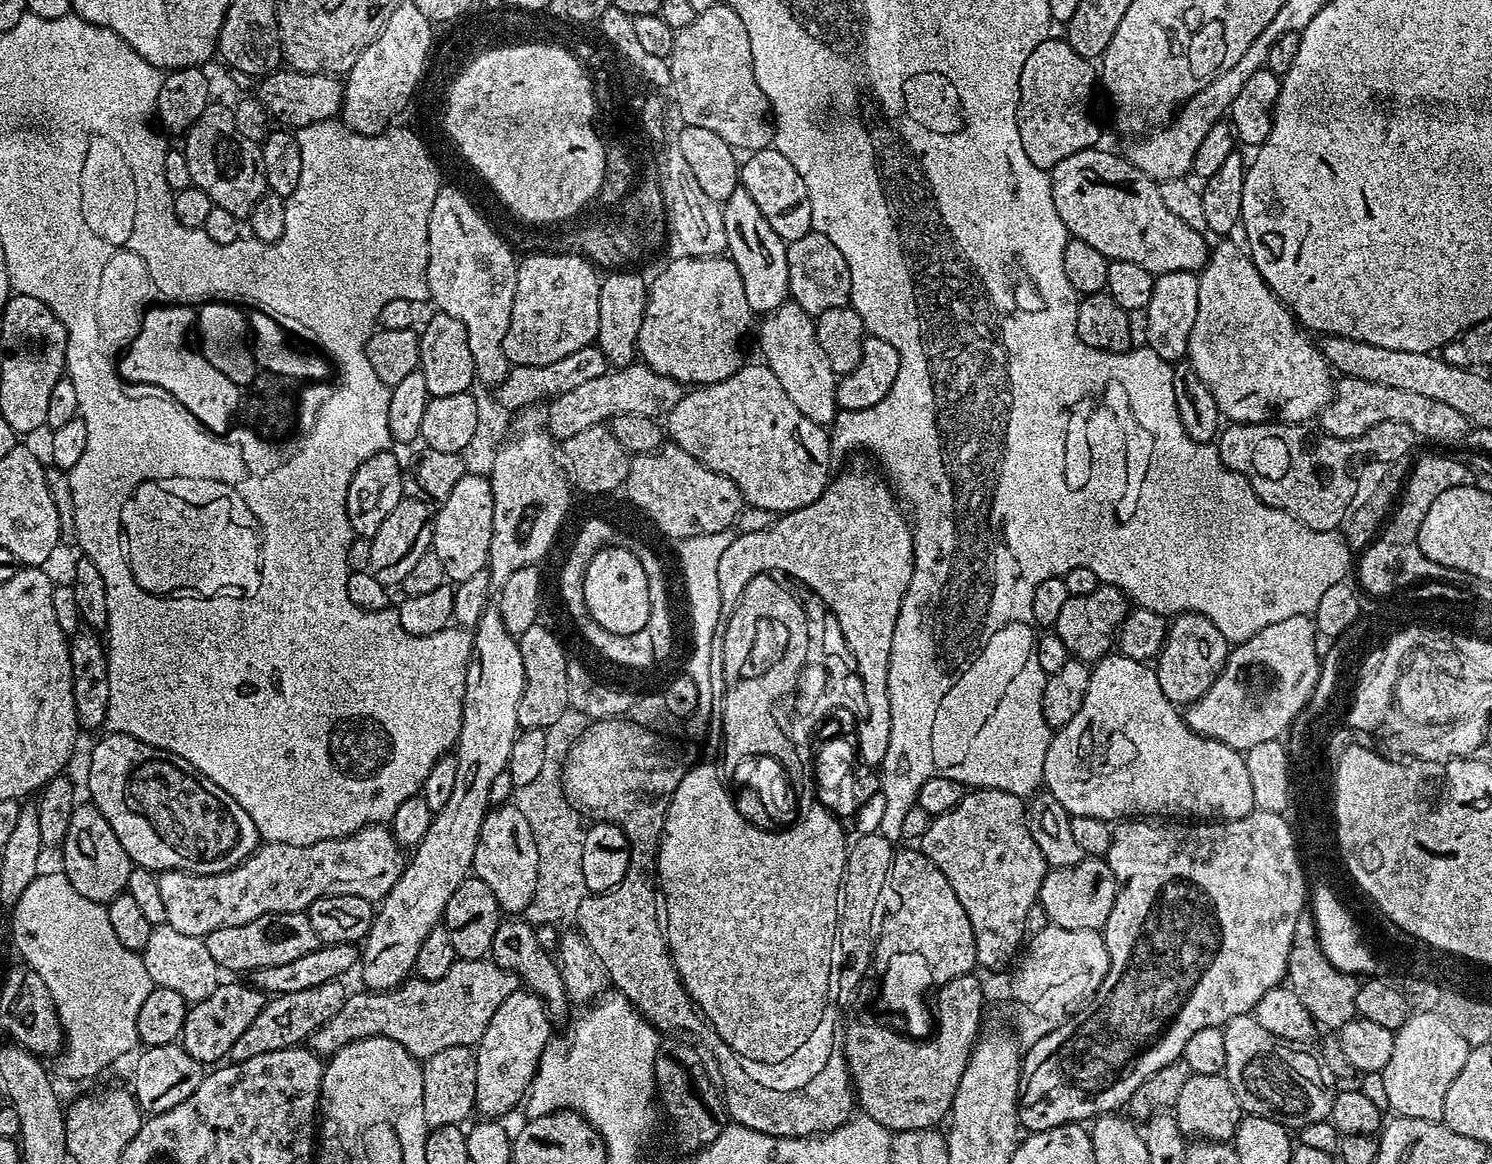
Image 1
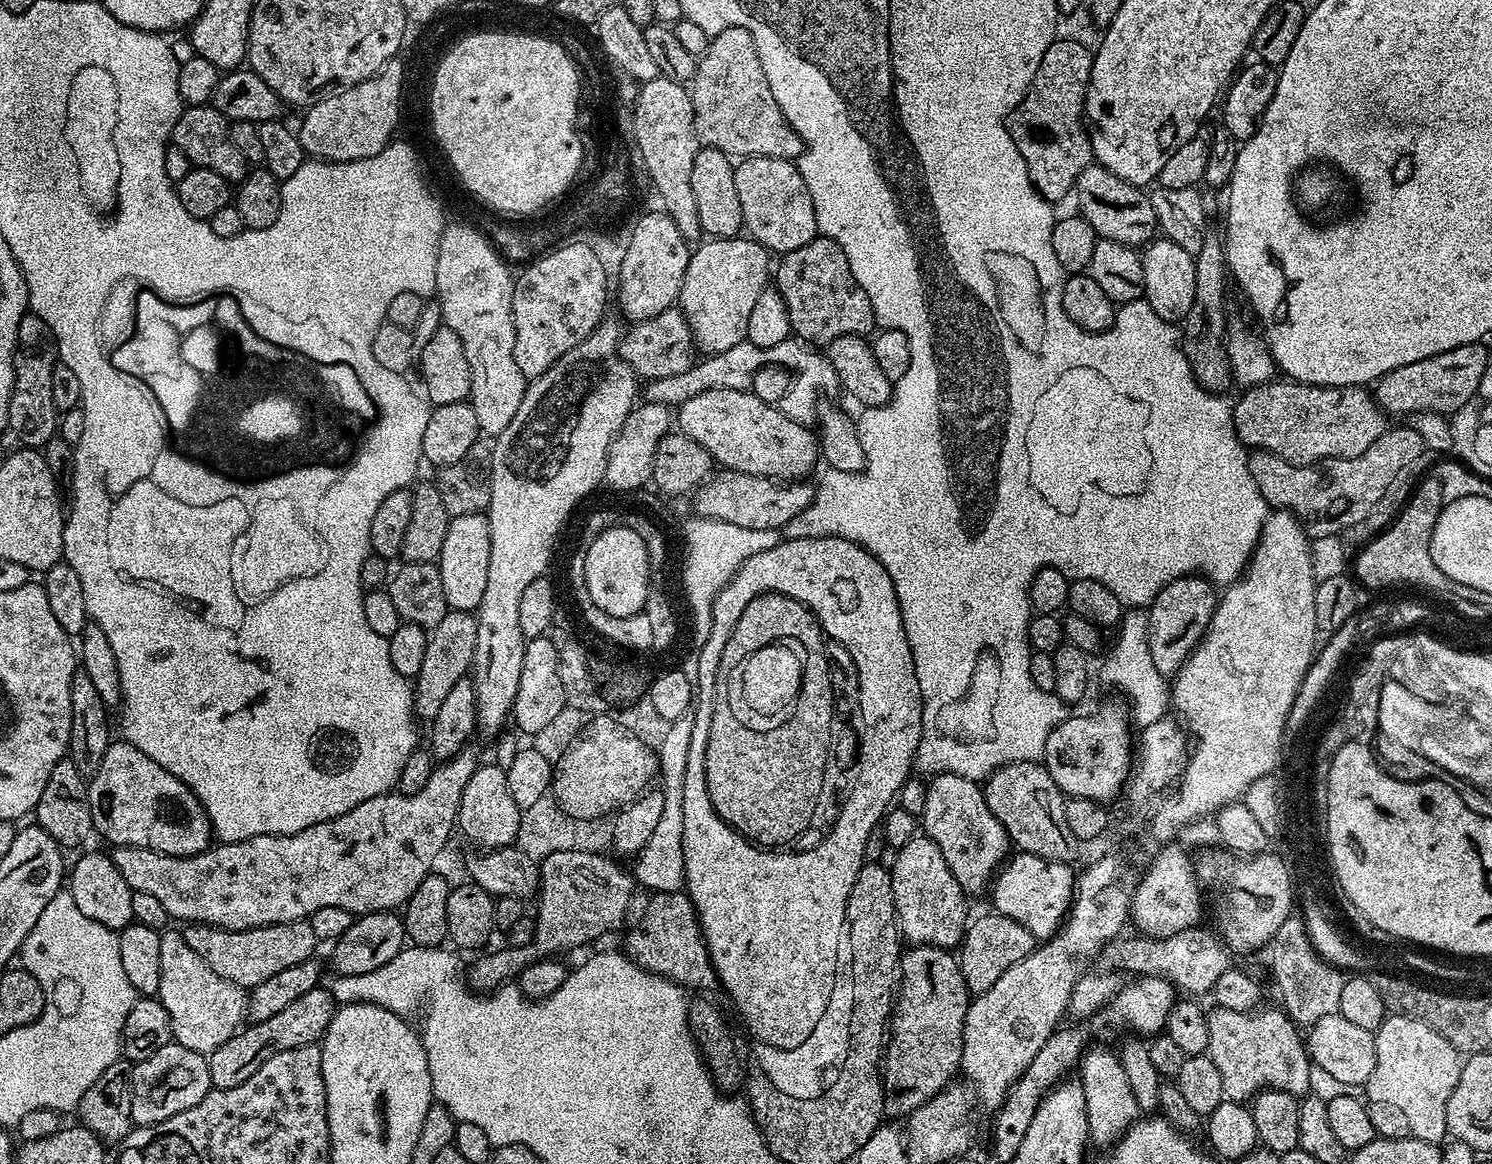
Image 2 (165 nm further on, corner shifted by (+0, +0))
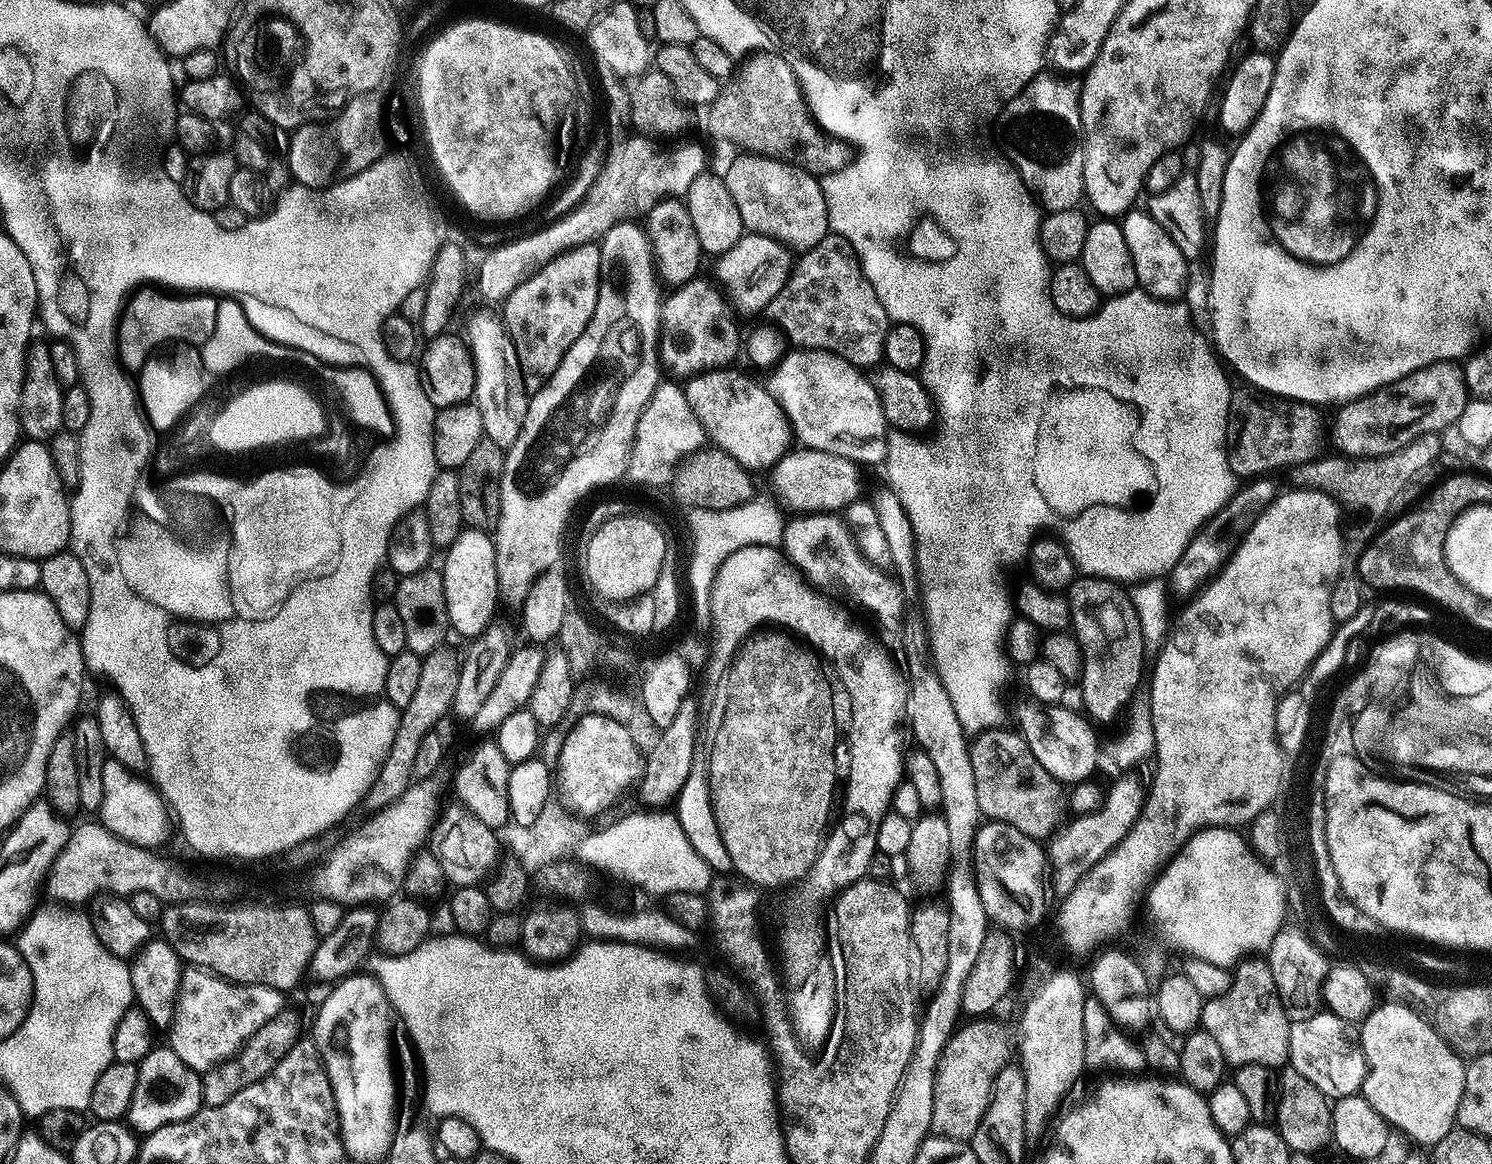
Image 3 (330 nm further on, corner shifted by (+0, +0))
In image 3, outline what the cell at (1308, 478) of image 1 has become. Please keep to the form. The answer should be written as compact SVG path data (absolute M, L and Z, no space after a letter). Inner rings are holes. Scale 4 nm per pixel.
M1435 432L1419 436L1412 440L1402 450L1385 456L1370 456L1367 458L1353 458L1339 454L1332 456L1321 455L1313 458L1306 464L1299 465L1296 480L1301 489L1313 492L1324 492L1327 496L1333 496L1345 509L1350 510L1354 506L1365 506L1374 512L1384 512L1388 508L1390 498L1396 496L1405 485L1405 481L1424 468L1428 461L1436 456L1436 451L1441 448L1441 437Z

